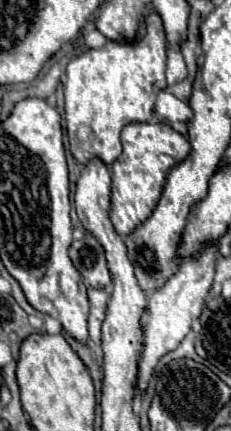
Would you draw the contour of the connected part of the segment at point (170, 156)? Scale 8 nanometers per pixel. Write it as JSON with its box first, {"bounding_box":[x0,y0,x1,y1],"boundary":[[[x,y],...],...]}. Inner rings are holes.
{"bounding_box":[112,122,190,236],"boundary":[[[136,122],[128,124],[122,130],[122,146],[124,152],[112,164],[112,224],[120,236],[128,236],[134,232],[138,224],[142,224],[152,210],[156,208],[166,176],[186,152],[190,152],[190,142],[180,132],[172,130],[168,124],[152,124],[152,122]]]}

